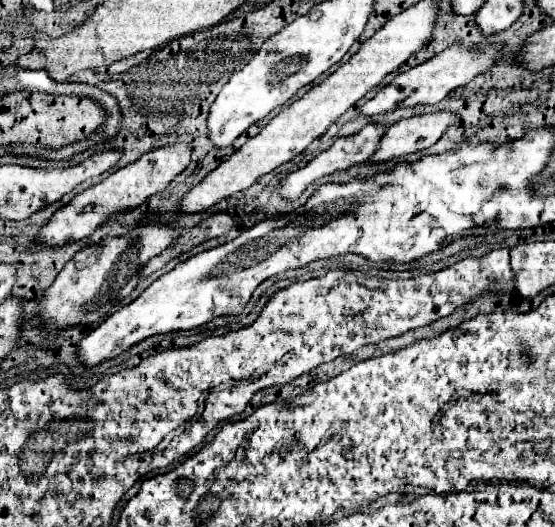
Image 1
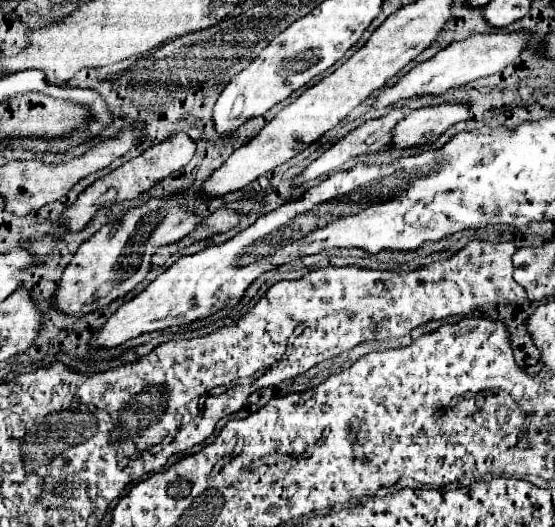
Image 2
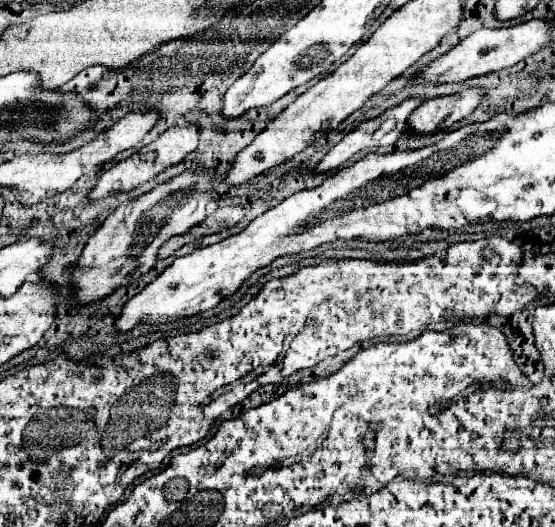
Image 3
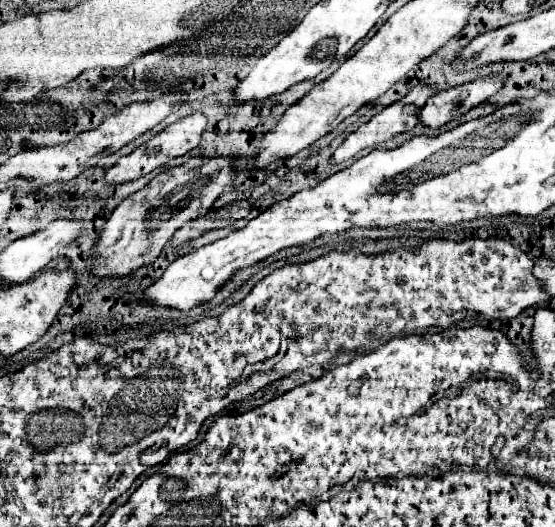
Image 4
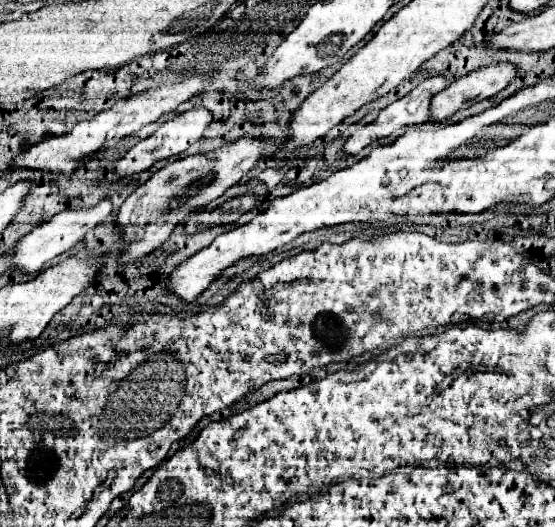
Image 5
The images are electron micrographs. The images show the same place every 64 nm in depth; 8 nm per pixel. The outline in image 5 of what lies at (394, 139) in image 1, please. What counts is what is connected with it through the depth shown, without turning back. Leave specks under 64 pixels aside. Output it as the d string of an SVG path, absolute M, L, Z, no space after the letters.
M494 64L474 70L472 74L452 82L448 88L438 92L430 104L430 122L442 124L454 112L462 108L470 108L474 102L496 96L502 88L510 84L516 76L516 68L512 64Z

